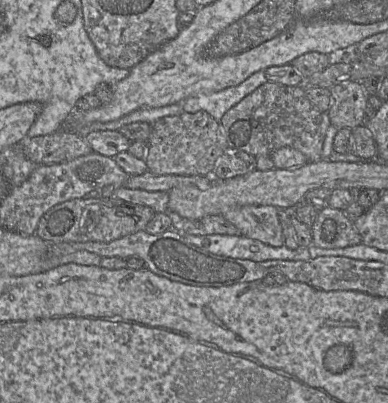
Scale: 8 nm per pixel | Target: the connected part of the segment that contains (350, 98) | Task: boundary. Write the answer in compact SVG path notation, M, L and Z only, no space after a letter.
M346 82L330 89L331 105L327 112L332 126L354 129L366 121L367 96L361 83Z

